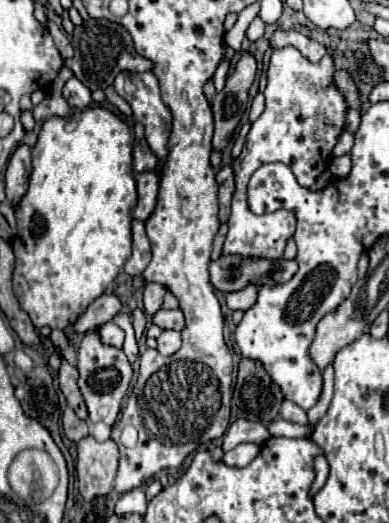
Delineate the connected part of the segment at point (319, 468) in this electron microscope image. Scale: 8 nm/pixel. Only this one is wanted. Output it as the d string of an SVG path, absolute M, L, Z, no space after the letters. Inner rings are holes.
M318 458L318 460L316 460L316 480L314 480L312 488L310 488L310 496L312 496L312 498L314 498L314 496L322 490L322 486L326 484L328 472L330 472L330 464L328 464L324 458Z

